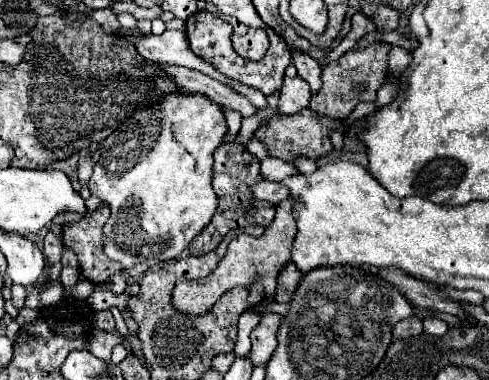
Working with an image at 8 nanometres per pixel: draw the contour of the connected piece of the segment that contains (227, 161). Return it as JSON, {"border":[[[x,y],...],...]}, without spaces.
{"border":[[[226,142],[224,146],[220,146],[214,154],[214,192],[218,196],[218,210],[212,218],[212,222],[202,230],[202,234],[198,234],[192,244],[190,244],[190,254],[206,254],[208,250],[212,250],[212,246],[216,246],[224,234],[228,230],[234,228],[244,228],[250,224],[262,224],[268,226],[272,216],[274,216],[274,206],[270,206],[268,202],[260,202],[252,196],[250,186],[260,182],[260,160],[250,154],[246,150],[246,146],[242,144],[234,144],[234,142]]]}

